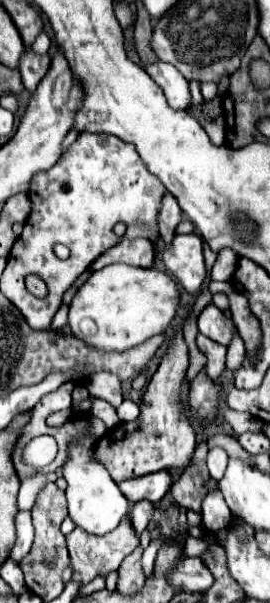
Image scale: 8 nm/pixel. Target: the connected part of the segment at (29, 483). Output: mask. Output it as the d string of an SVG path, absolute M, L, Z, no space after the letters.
M35 474L31 478L25 478L21 482L21 490L19 490L19 498L17 498L17 506L19 510L31 510L33 502L39 494L39 488L43 488L43 484L47 482L55 482L55 474Z

